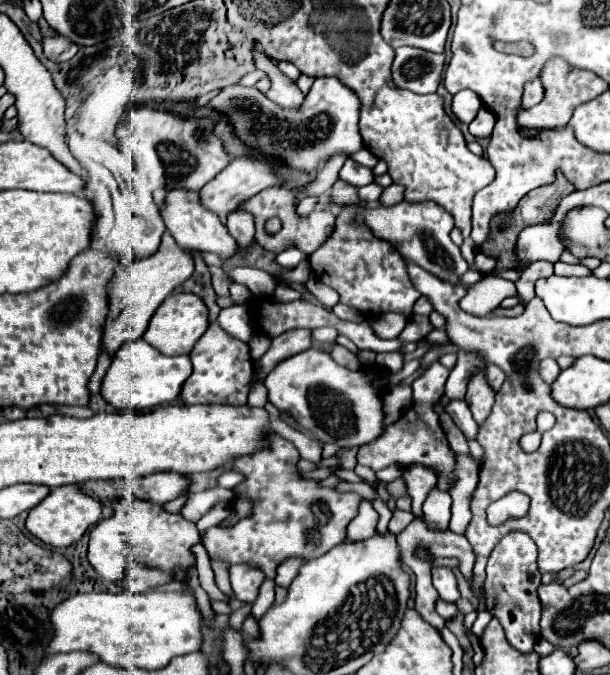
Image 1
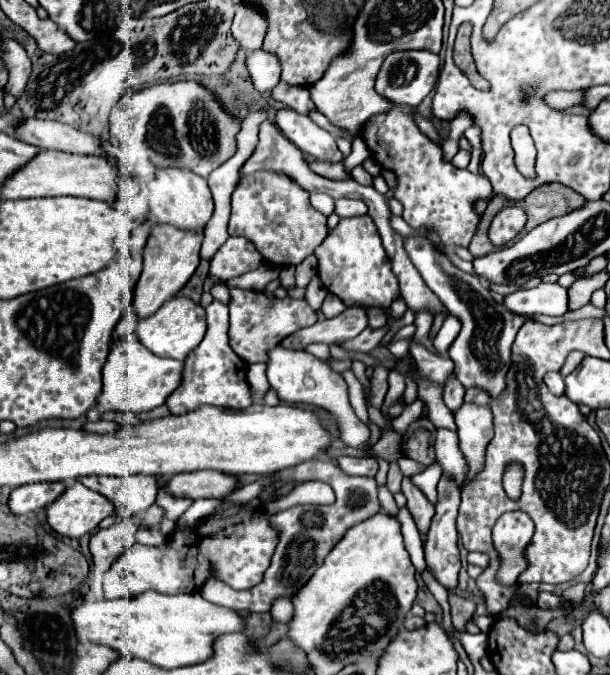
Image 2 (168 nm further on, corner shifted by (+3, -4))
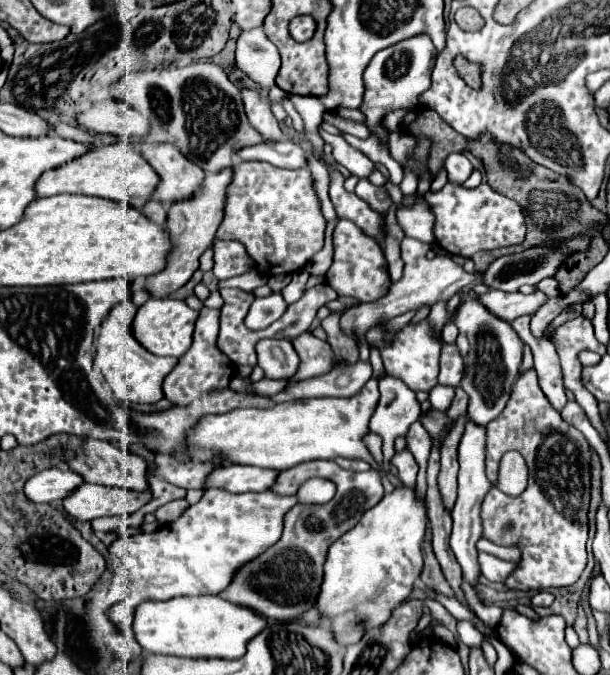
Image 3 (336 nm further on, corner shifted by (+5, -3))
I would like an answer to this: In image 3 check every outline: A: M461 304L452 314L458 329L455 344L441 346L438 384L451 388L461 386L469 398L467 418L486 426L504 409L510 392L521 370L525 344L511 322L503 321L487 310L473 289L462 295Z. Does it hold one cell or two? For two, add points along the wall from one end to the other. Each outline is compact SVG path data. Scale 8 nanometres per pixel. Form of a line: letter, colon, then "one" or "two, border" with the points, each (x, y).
A: two, border (455, 343), (463, 362), (461, 385)

